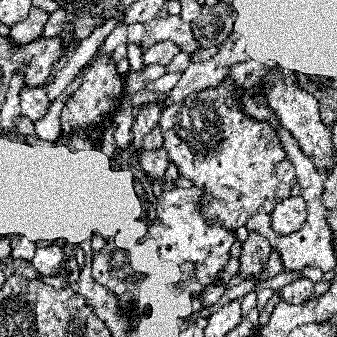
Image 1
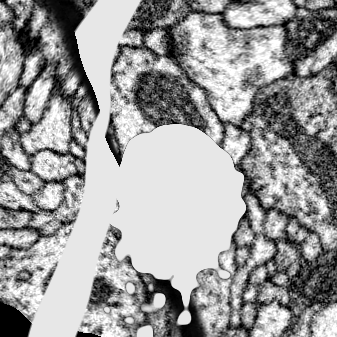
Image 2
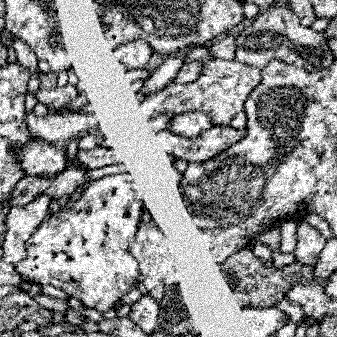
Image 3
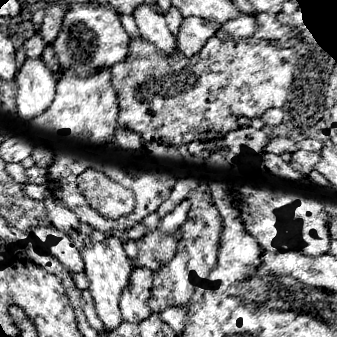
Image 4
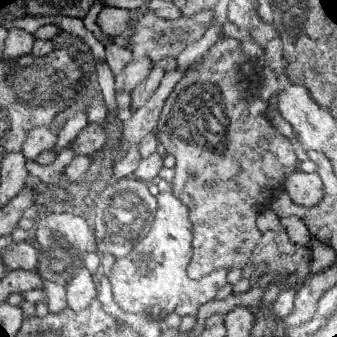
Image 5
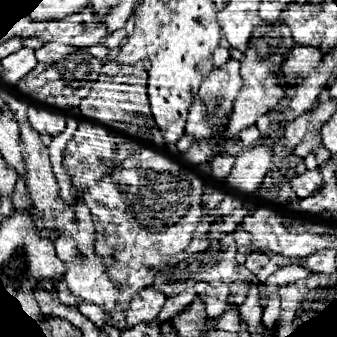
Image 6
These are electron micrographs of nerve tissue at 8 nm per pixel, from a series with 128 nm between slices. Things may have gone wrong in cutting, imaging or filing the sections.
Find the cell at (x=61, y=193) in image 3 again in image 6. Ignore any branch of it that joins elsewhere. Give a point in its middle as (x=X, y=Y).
(x=210, y=113)

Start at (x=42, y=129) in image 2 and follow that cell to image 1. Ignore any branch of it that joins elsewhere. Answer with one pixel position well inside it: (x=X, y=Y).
(x=310, y=245)

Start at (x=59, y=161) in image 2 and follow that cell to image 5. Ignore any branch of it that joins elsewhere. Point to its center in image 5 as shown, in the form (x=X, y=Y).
(x=305, y=189)

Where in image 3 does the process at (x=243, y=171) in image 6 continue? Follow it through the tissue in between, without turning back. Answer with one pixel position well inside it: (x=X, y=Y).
(x=53, y=127)

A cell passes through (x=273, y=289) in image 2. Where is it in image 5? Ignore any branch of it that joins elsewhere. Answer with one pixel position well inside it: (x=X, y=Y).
(x=163, y=8)

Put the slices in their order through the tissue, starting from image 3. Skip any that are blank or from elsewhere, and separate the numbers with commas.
3, 6, 5, 1, 4, 2

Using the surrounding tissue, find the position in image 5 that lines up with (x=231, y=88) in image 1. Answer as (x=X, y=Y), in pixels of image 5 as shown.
(x=221, y=70)

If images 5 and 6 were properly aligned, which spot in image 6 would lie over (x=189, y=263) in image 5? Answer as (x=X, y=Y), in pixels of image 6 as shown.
(x=147, y=77)

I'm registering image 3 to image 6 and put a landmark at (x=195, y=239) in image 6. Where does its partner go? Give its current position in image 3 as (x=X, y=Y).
(x=276, y=61)

